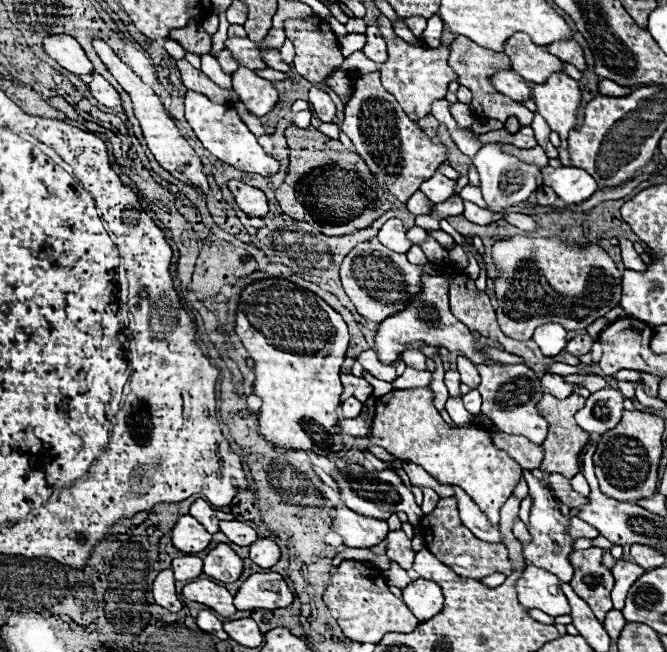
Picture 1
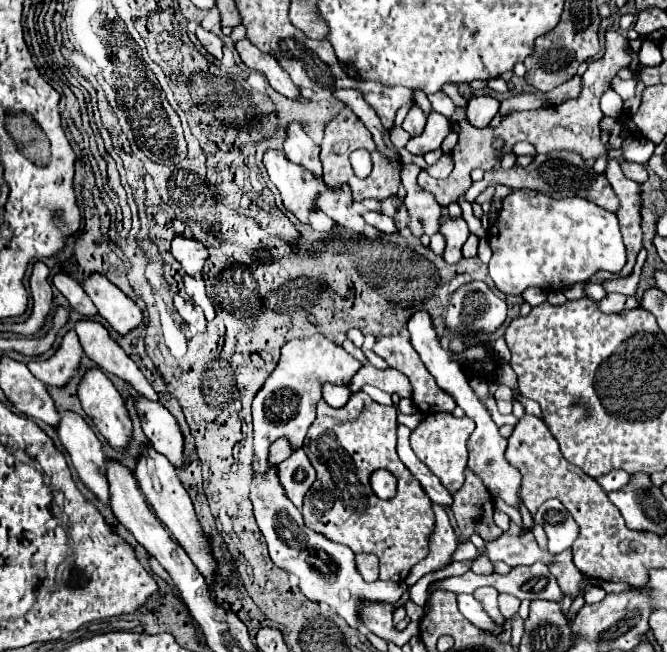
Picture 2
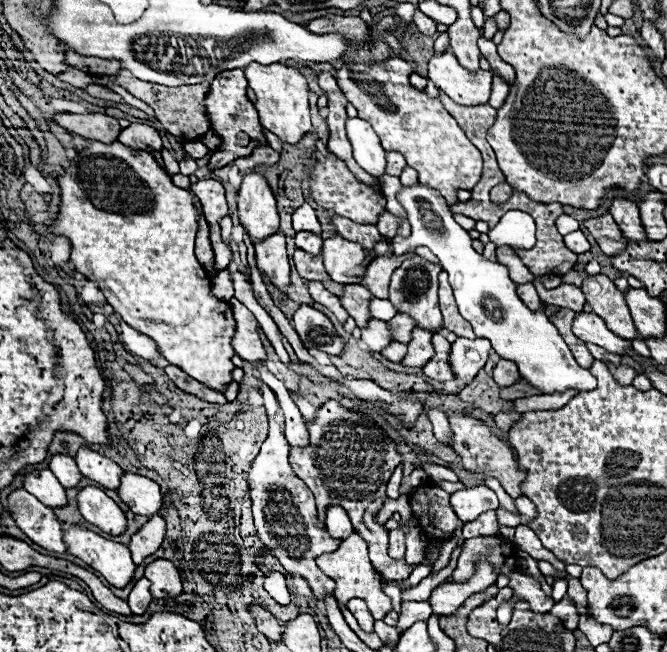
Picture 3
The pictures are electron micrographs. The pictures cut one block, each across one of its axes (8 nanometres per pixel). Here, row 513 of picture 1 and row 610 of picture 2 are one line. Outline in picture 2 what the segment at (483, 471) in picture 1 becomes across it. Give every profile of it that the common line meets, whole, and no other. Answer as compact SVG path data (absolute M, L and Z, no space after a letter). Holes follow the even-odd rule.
M478 588L474 592L474 598L482 604L486 614L498 622L498 626L504 622L504 616L498 610L498 590L496 588Z

